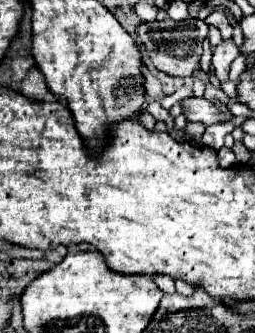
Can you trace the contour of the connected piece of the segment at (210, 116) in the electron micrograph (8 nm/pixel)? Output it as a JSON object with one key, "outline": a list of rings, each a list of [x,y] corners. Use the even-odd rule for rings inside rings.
{"outline":[[[190,97],[184,99],[184,115],[188,121],[198,121],[204,125],[216,125],[216,123],[224,123],[230,119],[228,113],[220,111],[216,105],[208,103],[206,99],[198,99],[198,97]]]}

